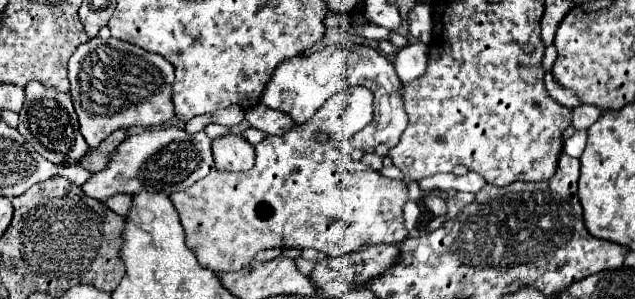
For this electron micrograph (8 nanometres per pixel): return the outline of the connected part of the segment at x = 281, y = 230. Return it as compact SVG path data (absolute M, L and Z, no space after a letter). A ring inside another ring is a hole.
M354 86L354 88L342 90L336 96L328 98L324 102L324 106L306 124L294 126L284 136L266 136L260 144L256 144L254 146L254 150L256 150L256 162L254 162L254 166L250 170L238 172L238 174L236 172L212 170L206 178L198 180L188 190L170 194L170 200L172 200L174 208L176 208L176 212L180 214L180 224L186 230L186 246L196 254L198 264L204 266L204 268L208 268L208 270L214 270L214 272L232 272L232 270L240 270L240 268L248 266L260 250L268 250L268 248L298 248L298 250L314 248L314 250L318 250L318 252L322 252L326 256L344 256L348 252L358 252L362 248L376 246L376 244L398 244L398 242L402 242L408 236L408 230L404 226L404 214L402 214L402 206L408 202L408 188L406 188L406 184L400 182L400 180L390 180L390 178L382 176L380 172L372 170L370 166L366 166L366 164L356 162L356 160L350 158L350 134L356 134L358 130L362 130L364 126L368 126L368 122L372 122L372 118L374 118L374 94L368 88ZM316 130L322 130L322 132L328 134L328 142L326 144L316 142L316 138L314 138L314 132Z

